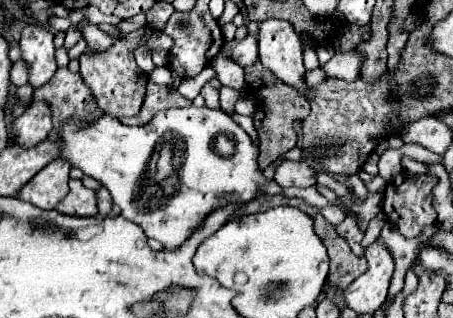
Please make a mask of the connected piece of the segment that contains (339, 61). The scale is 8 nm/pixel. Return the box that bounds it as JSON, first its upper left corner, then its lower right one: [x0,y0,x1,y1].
[323,50,363,80]

